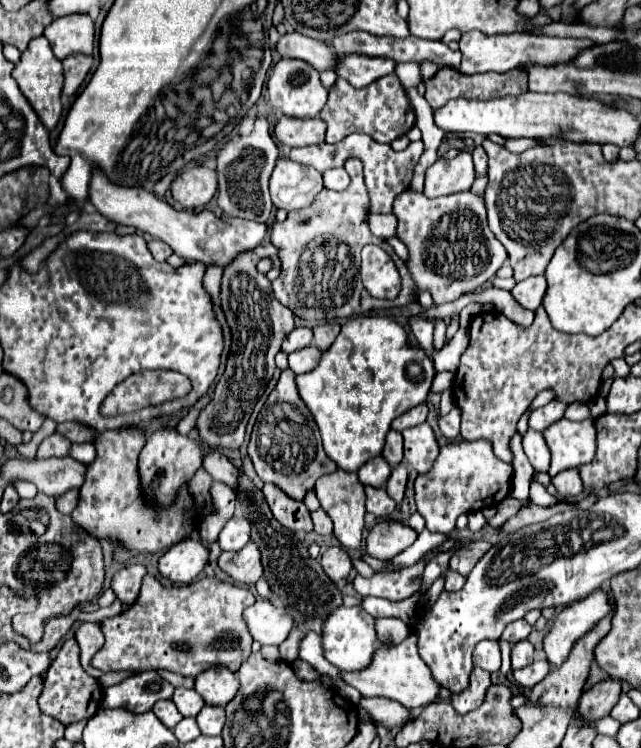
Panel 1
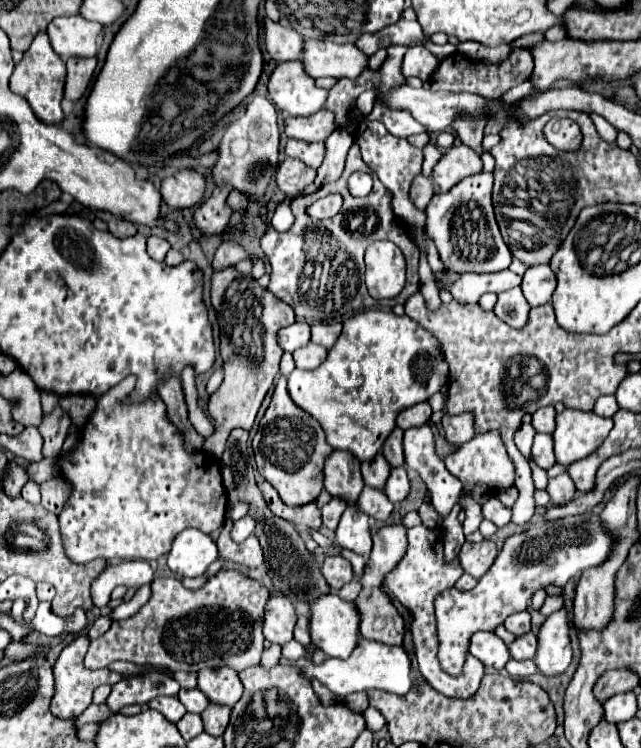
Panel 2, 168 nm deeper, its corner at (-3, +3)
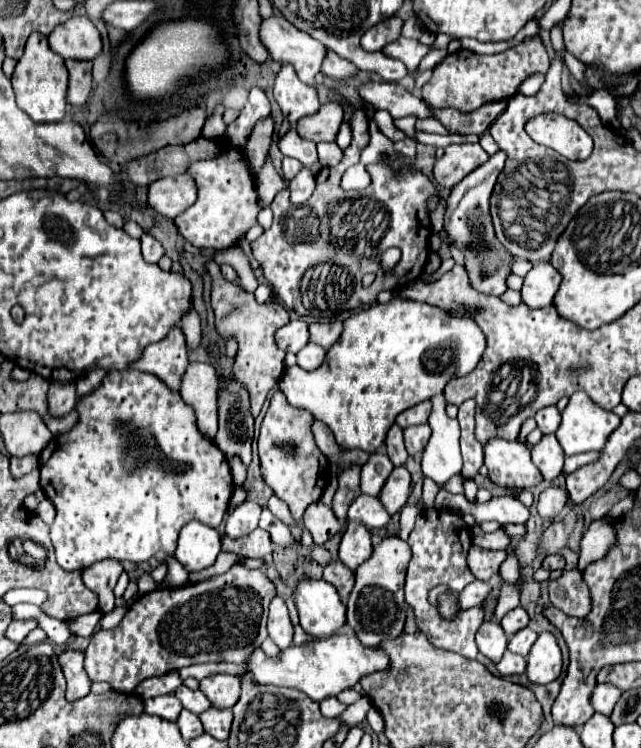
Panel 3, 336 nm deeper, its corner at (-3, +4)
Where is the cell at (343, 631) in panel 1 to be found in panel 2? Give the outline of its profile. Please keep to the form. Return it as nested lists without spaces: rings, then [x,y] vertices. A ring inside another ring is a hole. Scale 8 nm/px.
[[[330,594],[314,600],[310,612],[310,634],[316,646],[328,656],[346,660],[360,640],[360,612],[356,604]]]

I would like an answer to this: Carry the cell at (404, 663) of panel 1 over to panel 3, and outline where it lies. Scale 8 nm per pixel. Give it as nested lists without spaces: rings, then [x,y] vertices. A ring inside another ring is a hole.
[[[332,635],[328,639],[320,639],[320,641],[314,641],[314,643],[304,643],[300,647],[290,645],[288,649],[280,651],[280,655],[274,657],[274,659],[266,657],[266,653],[260,647],[256,647],[250,653],[246,663],[248,665],[246,665],[244,675],[252,675],[252,679],[256,683],[298,689],[314,701],[322,701],[326,697],[332,697],[336,693],[352,687],[354,683],[358,683],[358,679],[362,675],[374,673],[374,671],[384,671],[390,665],[390,661],[382,653],[382,649],[364,647],[358,641],[356,635],[352,635],[352,637]]]

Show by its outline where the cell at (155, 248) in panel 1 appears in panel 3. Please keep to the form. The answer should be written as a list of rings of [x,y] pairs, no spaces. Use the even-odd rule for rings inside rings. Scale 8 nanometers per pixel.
[[[144,233],[142,239],[140,239],[140,243],[142,243],[142,257],[144,257],[144,261],[158,263],[160,257],[164,255],[164,249],[162,249],[160,241],[156,241],[152,235]]]

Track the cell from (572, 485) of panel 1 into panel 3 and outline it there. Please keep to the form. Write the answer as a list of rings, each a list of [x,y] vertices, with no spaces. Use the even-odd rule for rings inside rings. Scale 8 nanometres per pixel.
[[[560,487],[544,489],[538,499],[538,515],[542,519],[552,521],[564,509],[564,505],[566,505],[566,491],[564,489],[560,489]]]

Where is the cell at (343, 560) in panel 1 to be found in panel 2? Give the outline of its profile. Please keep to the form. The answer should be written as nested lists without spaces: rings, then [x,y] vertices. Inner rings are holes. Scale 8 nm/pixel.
[[[328,556],[322,564],[322,574],[334,592],[340,590],[354,576],[352,564],[342,556]]]

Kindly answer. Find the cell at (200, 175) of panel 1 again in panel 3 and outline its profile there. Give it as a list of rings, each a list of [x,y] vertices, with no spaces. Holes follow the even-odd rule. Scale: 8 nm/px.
[[[188,173],[158,179],[148,187],[148,205],[166,219],[176,219],[176,215],[184,213],[194,201],[196,187]]]

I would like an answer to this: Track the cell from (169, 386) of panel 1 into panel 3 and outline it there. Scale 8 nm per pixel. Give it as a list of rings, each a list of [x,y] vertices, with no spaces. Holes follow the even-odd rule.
[[[128,369],[128,371],[110,371],[98,389],[94,389],[92,393],[84,395],[78,399],[78,405],[76,405],[76,411],[78,411],[78,419],[80,423],[86,423],[86,425],[92,425],[96,427],[98,431],[76,431],[76,425],[68,431],[68,433],[62,433],[62,435],[56,435],[52,439],[52,443],[40,453],[40,485],[42,485],[42,491],[44,495],[52,501],[52,505],[56,507],[56,519],[54,523],[50,525],[50,539],[52,539],[52,545],[54,545],[54,551],[56,551],[56,561],[62,569],[66,571],[76,571],[76,569],[84,569],[96,561],[102,561],[102,559],[116,559],[116,561],[132,561],[132,563],[142,563],[142,561],[148,561],[152,559],[156,553],[168,553],[168,555],[174,555],[176,551],[176,539],[178,539],[178,533],[180,529],[196,519],[196,521],[202,521],[210,527],[218,527],[224,519],[224,513],[228,511],[228,503],[230,503],[230,497],[232,497],[232,491],[234,491],[234,483],[232,483],[232,475],[230,475],[230,467],[228,467],[228,461],[226,461],[226,455],[216,447],[216,443],[208,437],[204,437],[200,431],[198,431],[198,425],[196,425],[196,415],[194,415],[194,409],[188,407],[184,403],[184,399],[180,397],[180,393],[172,391],[170,387],[166,387],[166,383],[162,379],[158,379],[156,375],[152,373],[140,373],[136,369]],[[122,425],[132,425],[134,429],[138,429],[142,433],[142,441],[130,449],[128,447],[128,439],[124,439],[124,427]]]

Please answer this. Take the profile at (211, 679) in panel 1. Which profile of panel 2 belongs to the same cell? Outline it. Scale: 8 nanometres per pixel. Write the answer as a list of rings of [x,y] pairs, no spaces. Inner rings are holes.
[[[202,668],[198,672],[198,688],[214,704],[234,706],[242,696],[242,682],[232,668]]]

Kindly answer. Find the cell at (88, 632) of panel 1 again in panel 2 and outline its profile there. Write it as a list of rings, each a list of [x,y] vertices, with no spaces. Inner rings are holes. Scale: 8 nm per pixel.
[[[100,616],[92,626],[90,626],[90,630],[88,630],[88,636],[90,638],[98,638],[100,634],[104,634],[108,628],[110,628],[110,624],[112,624],[112,620],[110,618],[106,618],[106,616]]]

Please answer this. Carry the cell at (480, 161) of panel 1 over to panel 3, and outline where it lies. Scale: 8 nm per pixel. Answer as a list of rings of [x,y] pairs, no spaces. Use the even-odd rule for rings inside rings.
[[[494,101],[494,103],[482,105],[472,113],[462,113],[458,109],[444,107],[444,109],[434,109],[432,115],[452,133],[482,135],[492,125],[492,121],[506,109],[506,105],[508,105],[506,101]]]

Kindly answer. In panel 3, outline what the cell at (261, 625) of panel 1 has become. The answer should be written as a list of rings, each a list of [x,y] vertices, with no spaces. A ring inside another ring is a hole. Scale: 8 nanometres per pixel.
[[[276,597],[270,603],[270,613],[268,613],[268,637],[280,647],[286,649],[292,645],[292,635],[294,635],[294,627],[290,623],[288,617],[288,609],[284,599]]]

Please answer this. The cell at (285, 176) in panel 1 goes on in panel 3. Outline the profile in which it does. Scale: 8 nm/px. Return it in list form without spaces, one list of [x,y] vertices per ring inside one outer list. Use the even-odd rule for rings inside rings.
[[[284,157],[284,161],[282,161],[282,175],[284,175],[286,181],[290,181],[300,169],[302,169],[302,163],[298,163],[292,157]]]

